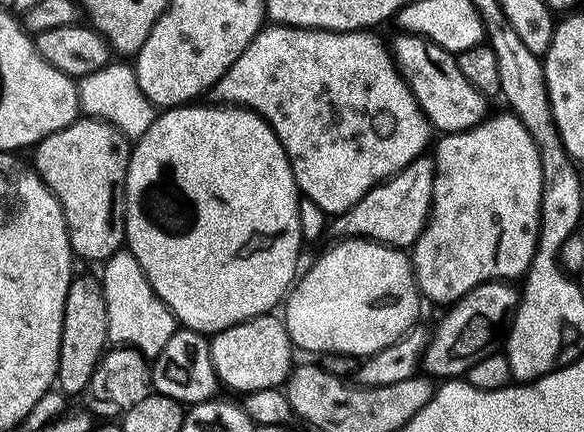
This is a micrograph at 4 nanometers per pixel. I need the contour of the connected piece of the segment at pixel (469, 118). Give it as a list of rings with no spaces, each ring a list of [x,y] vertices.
[[[399,33],[397,37],[394,46],[392,45],[394,64],[398,67],[398,73],[410,85],[410,91],[416,96],[420,108],[435,131],[459,134],[461,130],[470,130],[486,119],[487,95],[477,90],[468,80],[468,76],[464,76],[455,55],[414,34]]]

